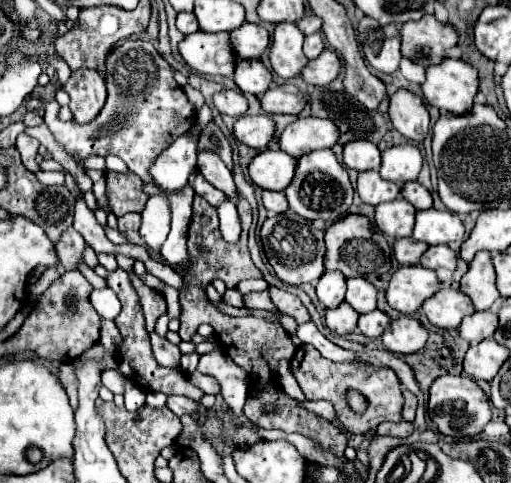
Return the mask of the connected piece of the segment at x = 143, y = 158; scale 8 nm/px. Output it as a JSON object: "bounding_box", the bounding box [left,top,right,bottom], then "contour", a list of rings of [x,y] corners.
{"bounding_box":[43,39,195,183],"contour":[[[127,39],[125,43],[117,45],[107,59],[107,103],[93,119],[93,123],[85,127],[77,127],[75,123],[59,121],[59,103],[53,95],[43,99],[43,117],[45,125],[65,147],[65,151],[75,157],[79,163],[91,155],[105,157],[107,153],[121,157],[129,169],[139,175],[143,181],[153,183],[149,179],[149,163],[157,159],[157,155],[173,143],[181,133],[189,131],[195,123],[193,105],[187,101],[181,85],[173,77],[173,69],[169,63],[159,55],[159,51],[149,41],[141,39]]]}

